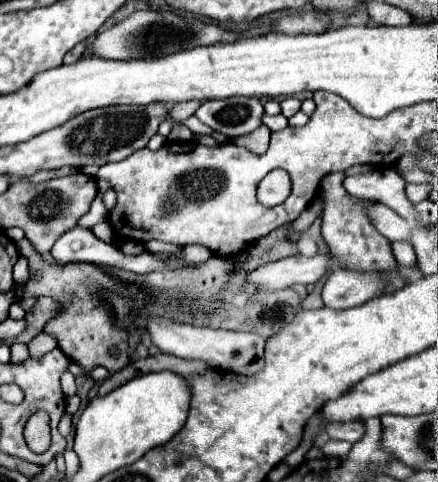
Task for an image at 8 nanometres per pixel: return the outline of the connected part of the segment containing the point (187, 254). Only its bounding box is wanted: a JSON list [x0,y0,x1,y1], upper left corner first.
[173,245,213,265]

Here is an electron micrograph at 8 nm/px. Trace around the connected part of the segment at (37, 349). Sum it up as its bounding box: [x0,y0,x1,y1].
[29,333,57,357]

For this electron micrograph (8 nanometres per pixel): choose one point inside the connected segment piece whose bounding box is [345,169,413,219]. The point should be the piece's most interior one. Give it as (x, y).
(387, 186)

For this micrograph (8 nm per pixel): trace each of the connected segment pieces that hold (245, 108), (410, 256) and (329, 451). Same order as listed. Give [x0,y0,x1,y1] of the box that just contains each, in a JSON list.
[[197,97,263,139],[391,241,415,265],[321,439,351,457]]

